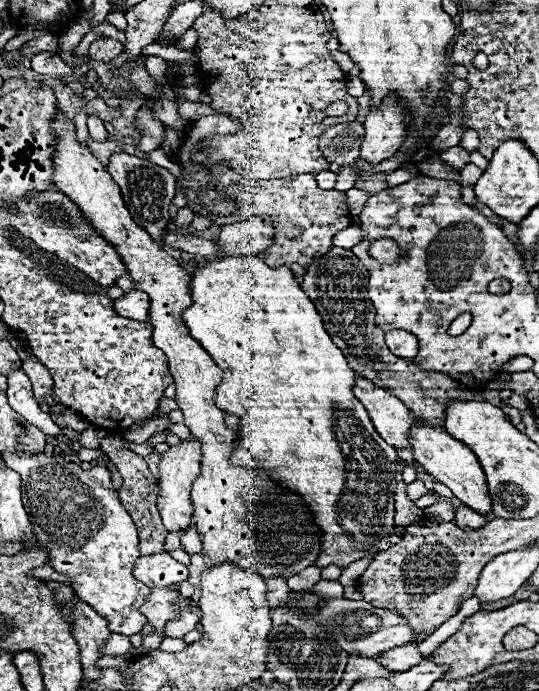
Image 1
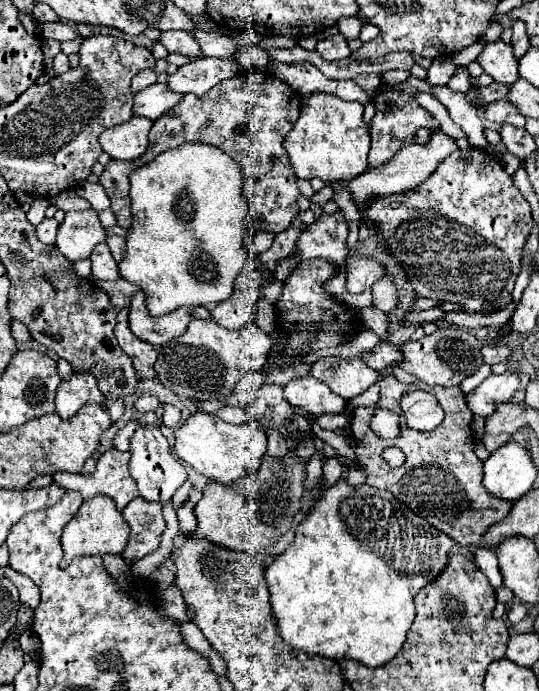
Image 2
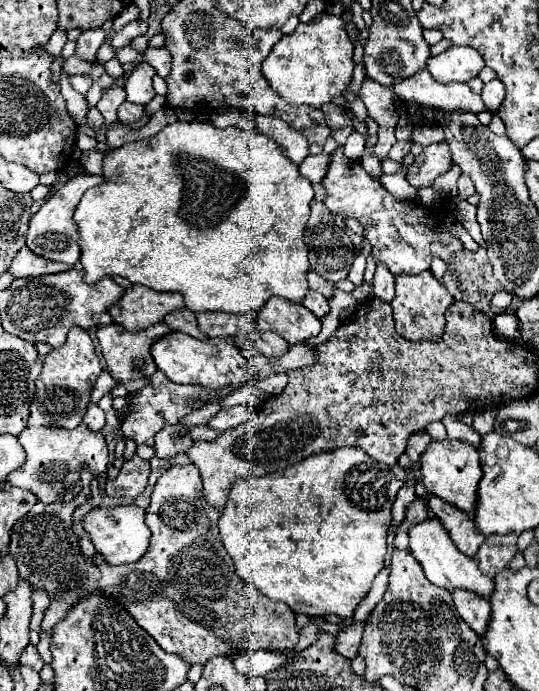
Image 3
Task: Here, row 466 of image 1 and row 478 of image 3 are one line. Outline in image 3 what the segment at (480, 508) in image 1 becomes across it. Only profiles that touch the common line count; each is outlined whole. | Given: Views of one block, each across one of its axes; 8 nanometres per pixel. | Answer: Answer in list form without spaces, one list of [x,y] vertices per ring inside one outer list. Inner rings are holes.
[[[442,440],[442,442],[430,442],[426,452],[420,458],[420,476],[426,486],[426,490],[434,496],[440,496],[442,500],[450,502],[452,506],[474,514],[476,500],[478,500],[478,484],[482,478],[480,468],[480,456],[474,446],[460,442],[460,440]]]

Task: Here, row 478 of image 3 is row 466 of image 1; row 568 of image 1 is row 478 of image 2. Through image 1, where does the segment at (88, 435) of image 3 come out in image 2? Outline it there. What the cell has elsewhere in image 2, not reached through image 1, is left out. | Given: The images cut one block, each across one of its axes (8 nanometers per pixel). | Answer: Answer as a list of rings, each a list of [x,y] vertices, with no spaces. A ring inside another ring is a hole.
[[[112,448],[98,458],[96,470],[92,474],[74,476],[68,472],[58,472],[54,474],[54,482],[64,490],[80,492],[84,500],[106,494],[116,502],[118,510],[124,510],[128,502],[138,496],[136,482],[128,472],[128,460],[130,452],[118,452]]]

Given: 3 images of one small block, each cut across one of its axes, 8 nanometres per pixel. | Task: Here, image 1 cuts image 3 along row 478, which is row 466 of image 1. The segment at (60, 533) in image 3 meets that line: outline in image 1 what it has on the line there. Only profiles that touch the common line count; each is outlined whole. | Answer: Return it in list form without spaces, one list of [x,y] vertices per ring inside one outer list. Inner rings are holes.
[[[184,438],[180,444],[170,446],[168,452],[162,454],[158,468],[160,468],[160,496],[158,496],[158,512],[168,532],[184,532],[190,528],[194,520],[194,506],[190,500],[190,486],[200,476],[200,440],[198,438]]]

